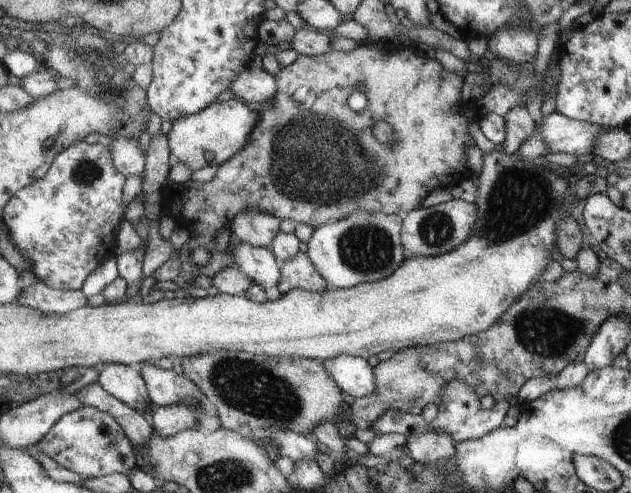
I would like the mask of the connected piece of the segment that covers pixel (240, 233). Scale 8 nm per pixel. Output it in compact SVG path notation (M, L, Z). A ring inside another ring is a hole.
M247 210L241 212L230 228L233 237L243 242L249 242L251 246L269 247L275 240L275 234L280 232L279 223L281 220L269 212L261 210Z

